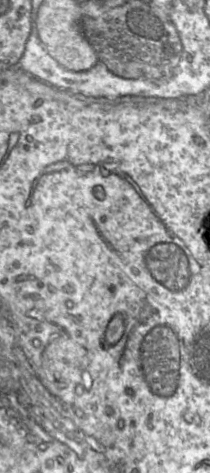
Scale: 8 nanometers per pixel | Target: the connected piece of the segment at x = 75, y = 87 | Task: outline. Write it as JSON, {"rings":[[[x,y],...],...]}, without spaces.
{"rings":[[[33,25],[30,36],[26,42],[25,50],[18,65],[20,69],[36,79],[71,94],[82,94],[94,98],[115,99],[121,96],[142,96],[174,98],[181,97],[180,93],[173,91],[173,87],[164,87],[164,80],[151,80],[155,84],[143,81],[132,81],[113,74],[102,62],[98,62],[86,71],[71,71],[61,66],[53,59],[40,41],[36,27]]]}

